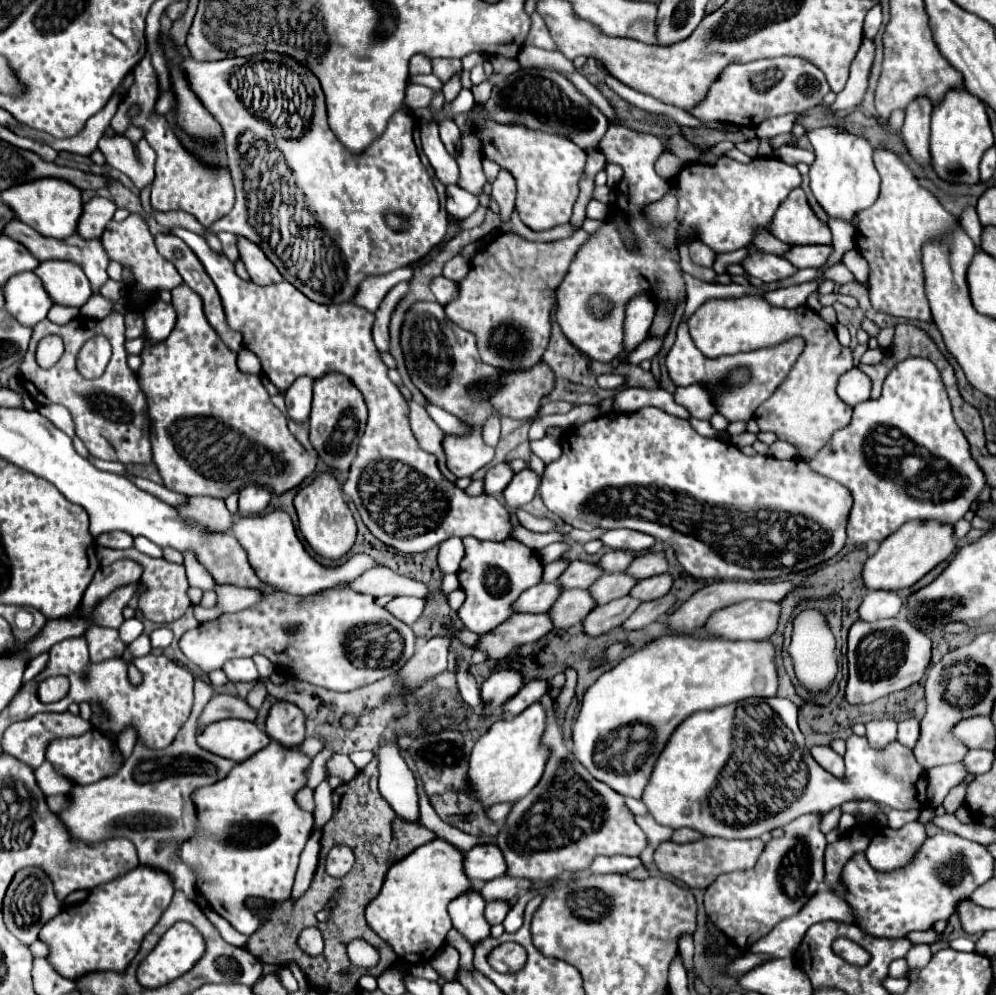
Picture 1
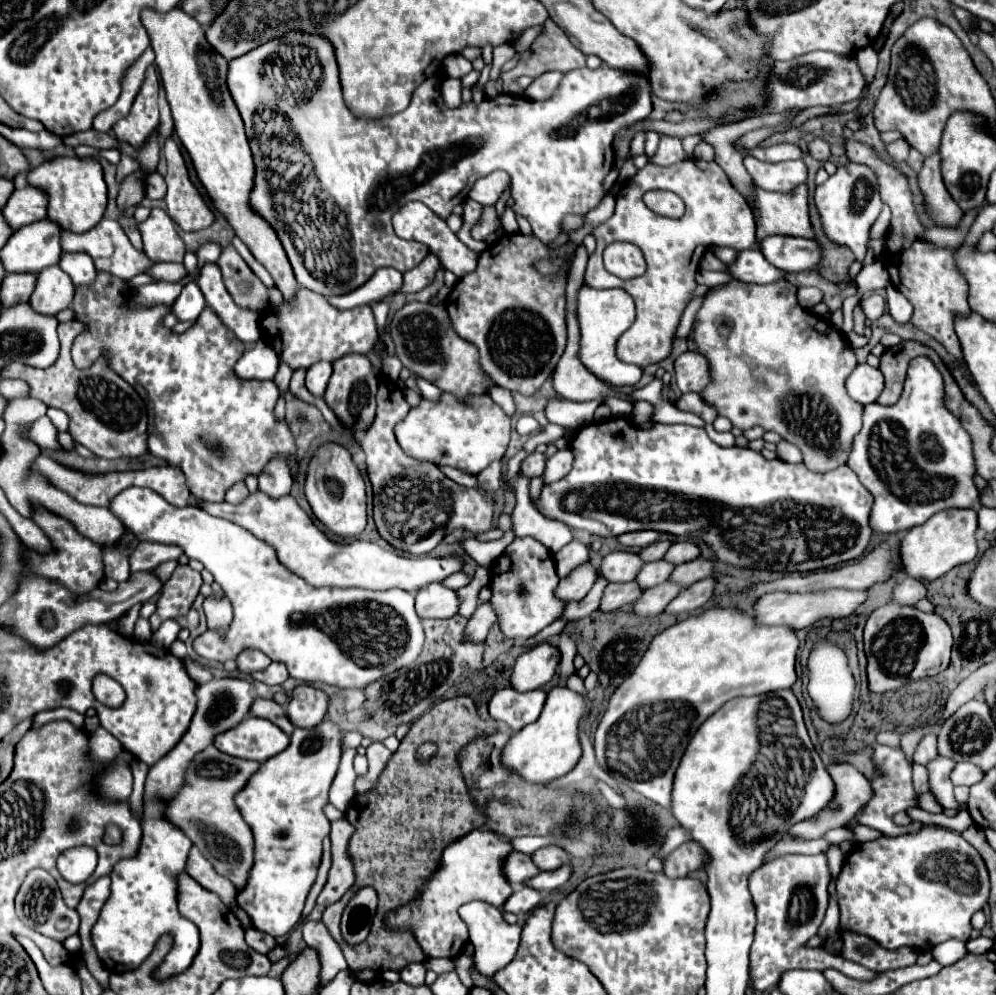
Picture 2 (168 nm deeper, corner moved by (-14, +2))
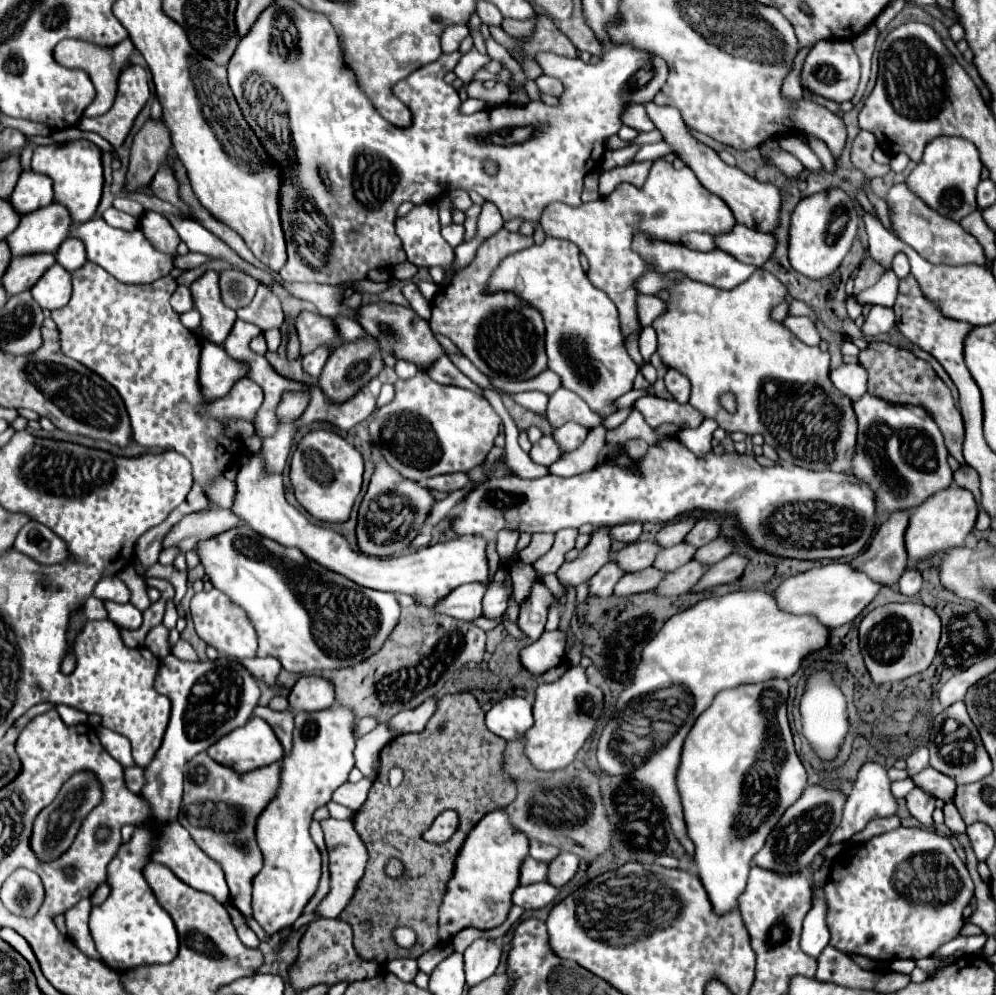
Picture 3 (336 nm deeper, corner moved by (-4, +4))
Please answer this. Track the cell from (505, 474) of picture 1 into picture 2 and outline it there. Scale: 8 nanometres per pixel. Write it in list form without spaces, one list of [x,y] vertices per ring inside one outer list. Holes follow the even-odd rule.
[[[531,452],[531,454],[523,460],[519,474],[521,474],[521,476],[527,476],[527,478],[537,478],[537,476],[543,474],[543,462],[545,462],[545,456],[543,456],[543,454]]]

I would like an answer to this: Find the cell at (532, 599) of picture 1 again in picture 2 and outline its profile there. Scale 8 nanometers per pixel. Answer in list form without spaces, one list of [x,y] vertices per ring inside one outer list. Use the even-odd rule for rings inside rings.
[[[587,562],[579,568],[575,568],[567,578],[561,578],[559,586],[555,588],[555,596],[563,602],[573,602],[573,600],[583,600],[583,596],[587,596],[587,592],[591,590],[591,586],[595,584],[595,580],[599,578],[597,568]]]

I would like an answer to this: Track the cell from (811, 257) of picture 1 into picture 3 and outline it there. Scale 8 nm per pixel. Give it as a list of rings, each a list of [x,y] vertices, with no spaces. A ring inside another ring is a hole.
[[[737,224],[731,232],[719,234],[713,238],[715,246],[721,250],[727,250],[741,262],[749,262],[751,266],[763,266],[763,262],[769,260],[769,254],[773,252],[775,238],[767,232],[749,230],[747,226]]]

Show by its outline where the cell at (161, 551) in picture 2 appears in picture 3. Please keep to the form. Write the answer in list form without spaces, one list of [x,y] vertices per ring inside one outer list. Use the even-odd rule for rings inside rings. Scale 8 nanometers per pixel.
[[[209,510],[209,512],[195,512],[185,516],[167,536],[163,546],[179,546],[181,552],[193,550],[199,542],[209,540],[213,536],[219,536],[231,528],[241,526],[243,520],[233,514],[231,510]]]

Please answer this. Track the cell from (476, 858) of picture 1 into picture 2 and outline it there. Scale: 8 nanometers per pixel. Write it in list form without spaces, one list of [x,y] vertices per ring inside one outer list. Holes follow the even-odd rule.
[[[513,850],[503,860],[503,874],[511,884],[523,884],[529,880],[529,876],[539,874],[539,868],[535,868],[531,856]]]

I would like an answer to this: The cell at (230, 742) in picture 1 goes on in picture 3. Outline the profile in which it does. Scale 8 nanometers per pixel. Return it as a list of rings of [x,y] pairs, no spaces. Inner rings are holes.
[[[255,716],[245,726],[229,732],[225,738],[215,742],[207,750],[207,754],[219,764],[229,766],[229,768],[233,768],[239,774],[247,774],[247,772],[251,772],[255,768],[263,768],[263,766],[269,766],[273,762],[279,762],[283,758],[283,746],[279,744],[279,740],[277,740],[275,732],[271,730],[271,726],[263,718]]]

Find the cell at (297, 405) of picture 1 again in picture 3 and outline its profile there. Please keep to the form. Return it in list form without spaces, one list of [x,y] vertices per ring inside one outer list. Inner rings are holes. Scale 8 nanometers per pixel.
[[[317,346],[311,354],[307,354],[307,356],[303,358],[303,368],[305,368],[311,376],[317,378],[317,376],[321,374],[321,370],[323,370],[329,354],[331,354],[331,350],[329,350],[327,346]]]

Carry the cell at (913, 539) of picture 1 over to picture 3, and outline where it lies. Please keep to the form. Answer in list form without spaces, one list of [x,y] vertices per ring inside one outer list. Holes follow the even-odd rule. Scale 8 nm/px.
[[[949,486],[947,490],[941,490],[929,496],[921,506],[917,506],[911,512],[911,518],[909,518],[909,528],[905,534],[909,560],[925,560],[937,552],[963,546],[967,534],[975,526],[977,514],[979,514],[979,506],[975,502],[975,496],[969,494],[969,490],[965,488]]]

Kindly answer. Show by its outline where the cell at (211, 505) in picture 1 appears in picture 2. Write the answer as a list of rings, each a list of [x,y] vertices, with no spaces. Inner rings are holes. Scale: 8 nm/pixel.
[[[239,482],[239,484],[235,484],[235,486],[231,486],[231,488],[227,490],[227,494],[225,494],[225,502],[239,504],[245,496],[249,496],[247,486],[245,486],[245,482]]]

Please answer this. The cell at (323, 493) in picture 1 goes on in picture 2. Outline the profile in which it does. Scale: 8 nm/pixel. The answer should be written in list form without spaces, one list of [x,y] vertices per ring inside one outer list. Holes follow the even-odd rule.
[[[323,444],[307,470],[305,496],[311,504],[317,520],[341,538],[355,538],[367,526],[367,504],[365,504],[365,482],[351,460],[351,454],[337,444]]]

